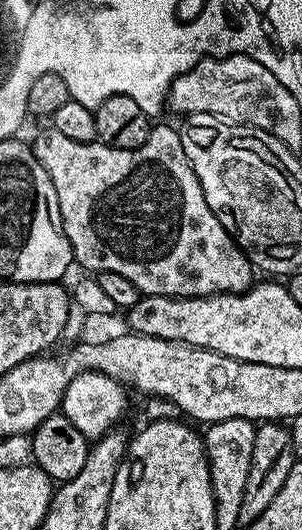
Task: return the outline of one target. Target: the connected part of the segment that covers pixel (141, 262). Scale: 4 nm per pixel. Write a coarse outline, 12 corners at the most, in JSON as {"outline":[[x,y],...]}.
{"outline":[[178,127],[33,140],[88,273],[220,296],[256,269]]}

